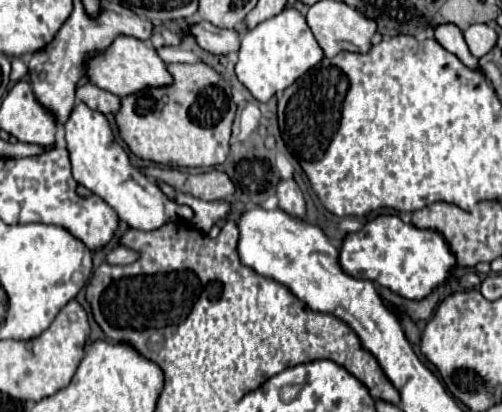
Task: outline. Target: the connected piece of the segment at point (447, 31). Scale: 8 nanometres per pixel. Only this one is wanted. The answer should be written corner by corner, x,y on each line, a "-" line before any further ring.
454,24
438,26
436,32
434,32
434,36
436,36
436,40
438,40
448,52
456,54
456,56
462,60
462,64
466,64
470,70
480,70
480,68
478,68
478,58
474,58
474,56
470,54
470,50
468,50
468,46
466,46
466,42
464,42
464,36
462,36
462,32
460,32
458,26
454,26

